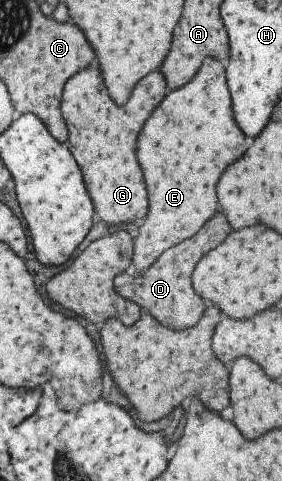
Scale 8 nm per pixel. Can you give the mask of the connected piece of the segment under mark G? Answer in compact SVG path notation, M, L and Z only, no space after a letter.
M87 67L77 71L63 85L61 97L61 115L67 123L67 149L71 151L75 163L83 173L83 181L97 217L107 223L125 223L141 219L147 211L147 191L143 185L141 169L135 159L135 139L137 133L153 111L153 107L163 99L167 83L159 71L153 71L139 79L139 85L133 87L129 99L117 107L103 85L99 69Z

